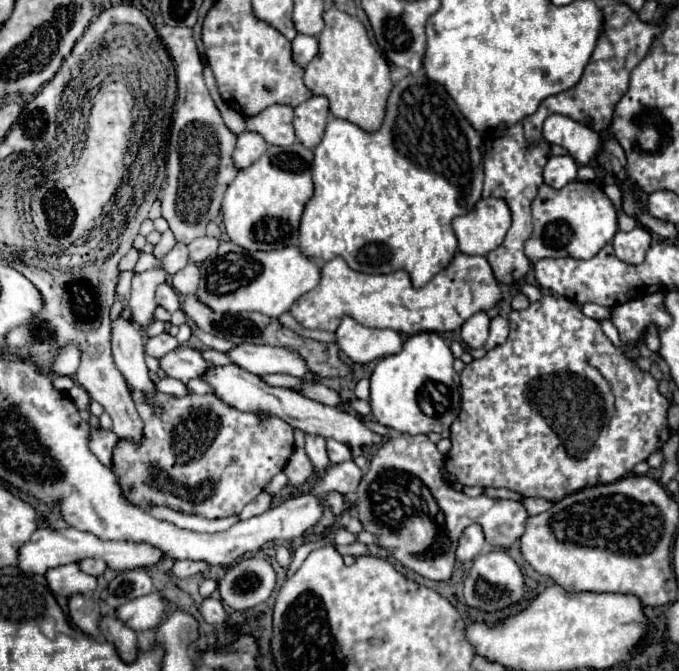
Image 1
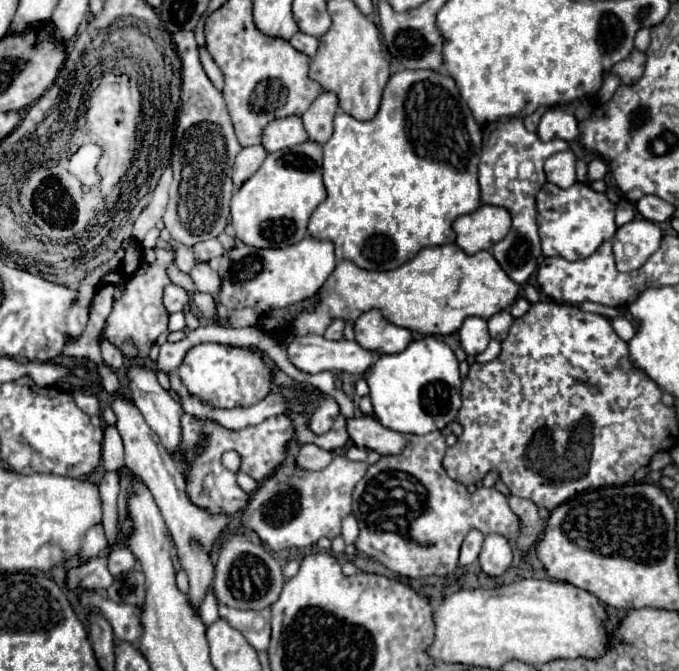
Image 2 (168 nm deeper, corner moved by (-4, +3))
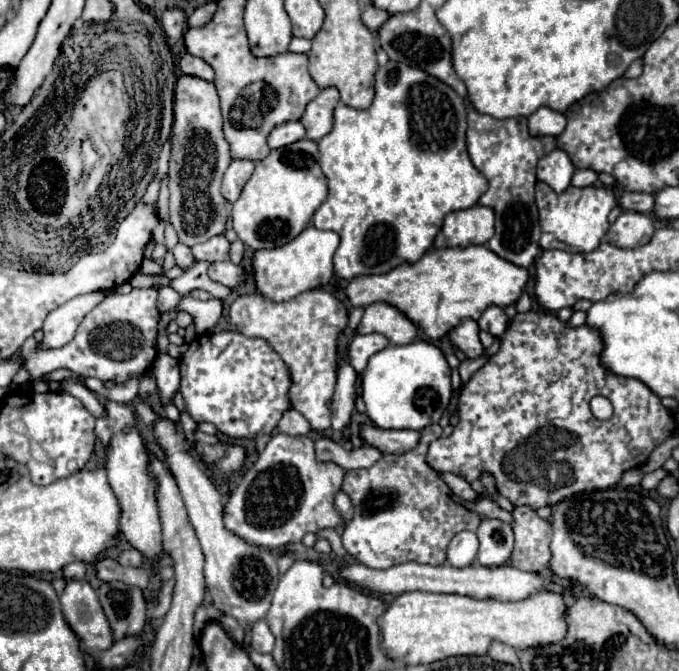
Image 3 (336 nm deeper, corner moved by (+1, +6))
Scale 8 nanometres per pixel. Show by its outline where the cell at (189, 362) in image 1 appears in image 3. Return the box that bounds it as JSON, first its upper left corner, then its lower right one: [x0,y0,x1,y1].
[180,331,292,439]

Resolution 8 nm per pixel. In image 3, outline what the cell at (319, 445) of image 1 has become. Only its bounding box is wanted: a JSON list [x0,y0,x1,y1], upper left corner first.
[230,289,348,431]

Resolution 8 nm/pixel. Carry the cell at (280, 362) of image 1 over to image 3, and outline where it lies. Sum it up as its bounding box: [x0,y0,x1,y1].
[348,333,388,373]

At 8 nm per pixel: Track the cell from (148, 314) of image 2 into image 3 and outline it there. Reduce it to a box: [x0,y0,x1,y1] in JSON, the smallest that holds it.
[22,289,160,383]

